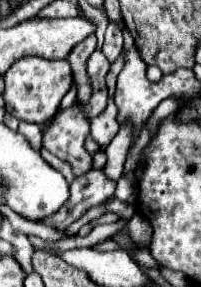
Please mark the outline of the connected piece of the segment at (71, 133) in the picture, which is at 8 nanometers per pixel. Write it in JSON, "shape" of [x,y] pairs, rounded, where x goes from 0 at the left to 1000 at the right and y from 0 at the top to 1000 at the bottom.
{"shape":[[[473,178],[443,206],[433,206],[433,261],[453,275],[453,303],[463,303],[463,324],[453,324],[453,345],[403,366],[403,359],[363,359],[353,373],[294,387],[264,415],[254,415],[254,436],[214,456],[214,512],[284,540],[294,554],[313,561],[343,561],[353,582],[363,582],[363,603],[373,610],[413,610],[433,596],[463,589],[463,547],[453,533],[423,519],[423,484],[443,470],[443,422],[463,401],[493,401],[522,366],[532,366],[532,296],[522,296],[522,261],[542,247],[542,213],[512,199],[502,178]]]}

